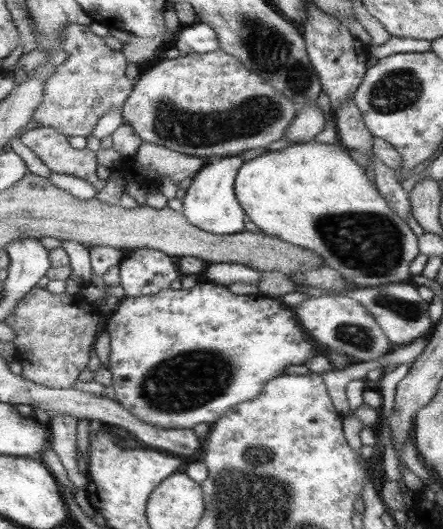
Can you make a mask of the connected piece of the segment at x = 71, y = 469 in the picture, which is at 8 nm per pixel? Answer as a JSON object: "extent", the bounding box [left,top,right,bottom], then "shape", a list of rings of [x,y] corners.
{"extent":[49,414,87,489],"shape":[[[57,414],[49,420],[51,431],[51,445],[54,452],[66,469],[68,480],[73,486],[83,489],[87,484],[87,475],[81,475],[77,471],[77,459],[75,459],[75,427],[77,418],[69,414]]]}

